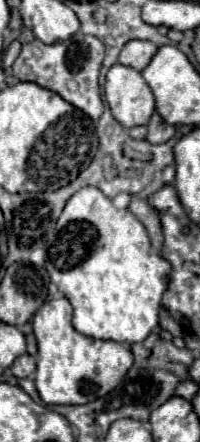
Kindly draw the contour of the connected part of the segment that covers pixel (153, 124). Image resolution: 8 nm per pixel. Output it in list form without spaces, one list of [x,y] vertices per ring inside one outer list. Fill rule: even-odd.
[[[153,114],[151,122],[149,122],[149,134],[147,134],[147,140],[151,144],[163,144],[167,142],[173,134],[175,134],[175,126],[169,126],[159,114]]]

